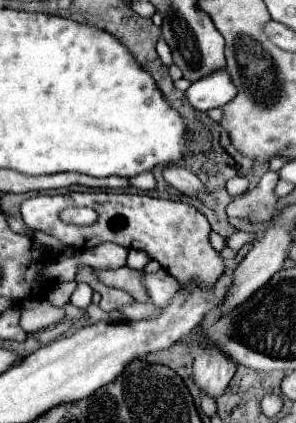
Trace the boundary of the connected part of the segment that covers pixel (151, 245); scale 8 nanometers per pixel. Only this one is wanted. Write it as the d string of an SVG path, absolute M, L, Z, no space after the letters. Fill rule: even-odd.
M67 193L67 195L37 195L25 199L21 203L23 221L31 229L45 231L59 239L67 247L75 247L79 251L93 249L101 243L117 243L127 249L145 251L151 259L159 261L161 267L171 273L179 283L199 281L205 285L213 285L221 273L225 271L223 259L209 245L209 223L207 219L193 207L181 201L159 199L137 193ZM65 207L91 207L99 213L99 221L91 227L75 227L67 225L59 219L59 213Z

